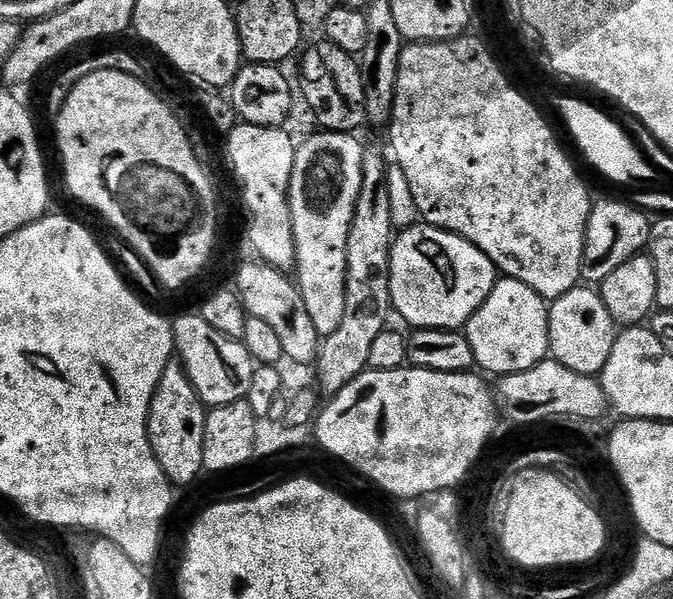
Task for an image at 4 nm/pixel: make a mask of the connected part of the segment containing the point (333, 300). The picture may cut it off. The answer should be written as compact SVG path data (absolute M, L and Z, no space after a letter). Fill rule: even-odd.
M320 130L317 133L317 136L310 137L296 149L294 170L290 174L288 187L288 210L296 247L294 283L302 294L302 302L306 302L306 314L310 314L314 330L318 330L318 334L323 338L338 330L342 313L346 310L346 246L358 202L358 190L362 190L362 178L366 174L366 148L355 140L355 135L346 132Z

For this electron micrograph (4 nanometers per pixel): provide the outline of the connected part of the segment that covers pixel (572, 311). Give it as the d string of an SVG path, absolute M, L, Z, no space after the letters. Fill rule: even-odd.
M577 286L551 301L548 309L548 351L551 359L557 360L562 366L583 376L599 377L606 366L606 358L610 358L610 350L614 350L617 335L618 325L610 318L610 310L606 310L599 291L588 286Z

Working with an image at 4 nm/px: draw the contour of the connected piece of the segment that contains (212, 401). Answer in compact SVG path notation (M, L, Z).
M198 314L175 317L172 320L172 339L175 355L184 363L181 364L182 370L205 405L217 408L247 397L257 363L241 341L218 334L218 330Z

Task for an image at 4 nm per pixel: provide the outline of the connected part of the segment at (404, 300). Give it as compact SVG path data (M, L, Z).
M417 222L412 228L403 229L393 239L392 257L388 267L390 274L391 307L413 329L442 328L460 330L467 325L468 319L486 302L486 298L494 290L498 279L498 270L478 246L466 242L460 236L441 228L433 228L431 224Z

